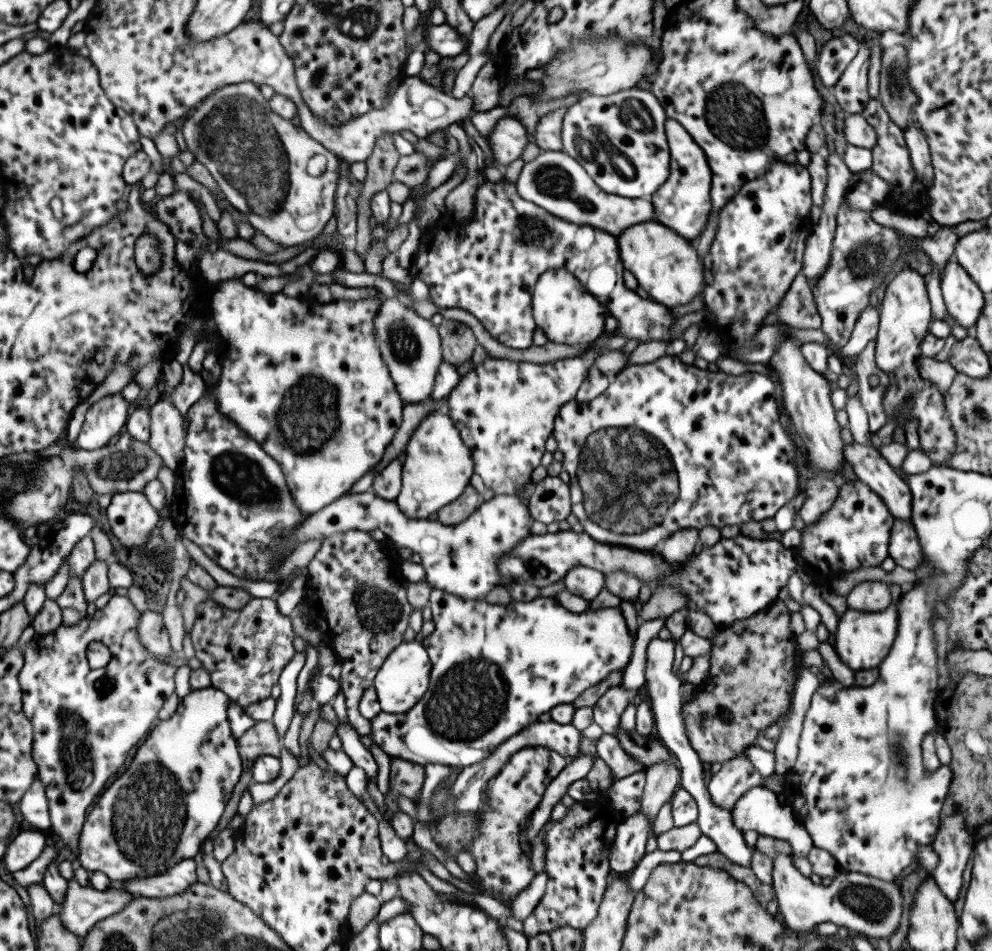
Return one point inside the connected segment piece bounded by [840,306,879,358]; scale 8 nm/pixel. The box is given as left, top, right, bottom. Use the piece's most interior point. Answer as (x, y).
(866, 327)

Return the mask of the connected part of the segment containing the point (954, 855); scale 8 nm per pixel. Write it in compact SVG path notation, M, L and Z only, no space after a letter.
M956 811L939 821L931 847L937 852L934 880L953 904L960 896L962 872L973 852L973 836L967 831L966 815Z

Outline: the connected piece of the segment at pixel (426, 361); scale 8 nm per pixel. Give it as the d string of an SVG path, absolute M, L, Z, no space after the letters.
M383 298L373 318L377 345L395 382L400 398L405 404L418 404L431 399L436 375L443 360L441 336L437 325L420 317L418 313L406 308L394 298Z

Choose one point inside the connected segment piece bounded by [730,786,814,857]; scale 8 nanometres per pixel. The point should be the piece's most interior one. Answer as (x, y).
(758, 809)

